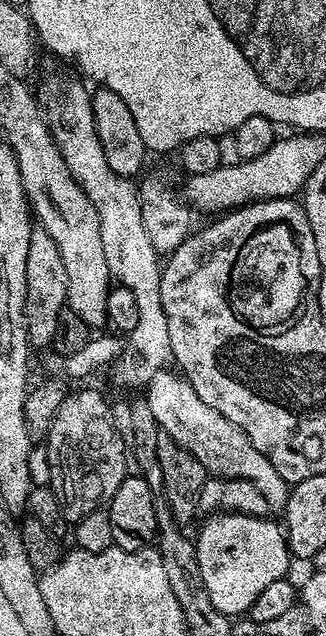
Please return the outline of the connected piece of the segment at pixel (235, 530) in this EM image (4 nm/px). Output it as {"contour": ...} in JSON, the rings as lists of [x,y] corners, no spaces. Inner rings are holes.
{"contour":[[[219,511],[208,517],[211,518],[199,529],[199,537],[194,538],[197,564],[213,605],[227,618],[235,619],[251,610],[257,595],[261,595],[269,583],[277,583],[290,574],[287,572],[293,564],[291,549],[287,546],[284,526],[278,520],[271,521],[270,516],[254,517],[238,511]]]}

